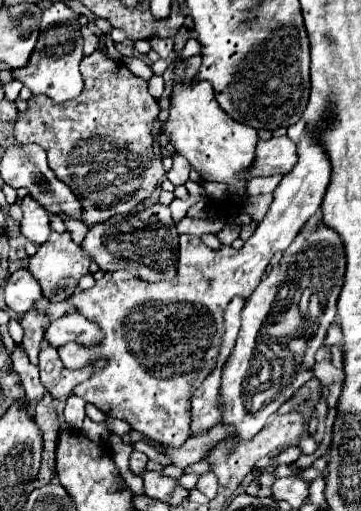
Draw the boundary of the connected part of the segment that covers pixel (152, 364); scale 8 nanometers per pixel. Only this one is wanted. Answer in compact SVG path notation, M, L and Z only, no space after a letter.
M303 133L297 155L297 165L281 179L267 215L257 223L255 233L241 249L233 249L231 245L209 249L199 237L181 235L175 281L145 283L127 271L113 271L105 273L91 289L71 295L73 307L101 327L103 341L93 347L79 343L61 345L61 361L67 369L79 369L99 357L109 359L109 365L79 383L73 395L93 403L105 415L127 421L135 431L157 443L169 447L185 443L191 435L191 397L211 375L219 357L225 335L225 307L233 297L241 297L243 301L251 297L271 257L277 251L283 253L297 231L321 207L331 177L329 159L313 133Z

